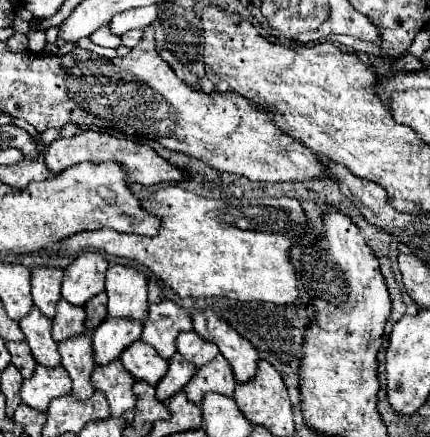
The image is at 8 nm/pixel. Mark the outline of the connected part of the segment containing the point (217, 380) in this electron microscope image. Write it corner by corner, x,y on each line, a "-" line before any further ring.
218,355
216,359
212,359
204,367
200,367
182,391
186,393
188,401
198,405
200,399
208,391
214,391
220,395
232,395
234,387
236,387
234,373
230,371
230,365
226,363
226,359
222,359
222,355

